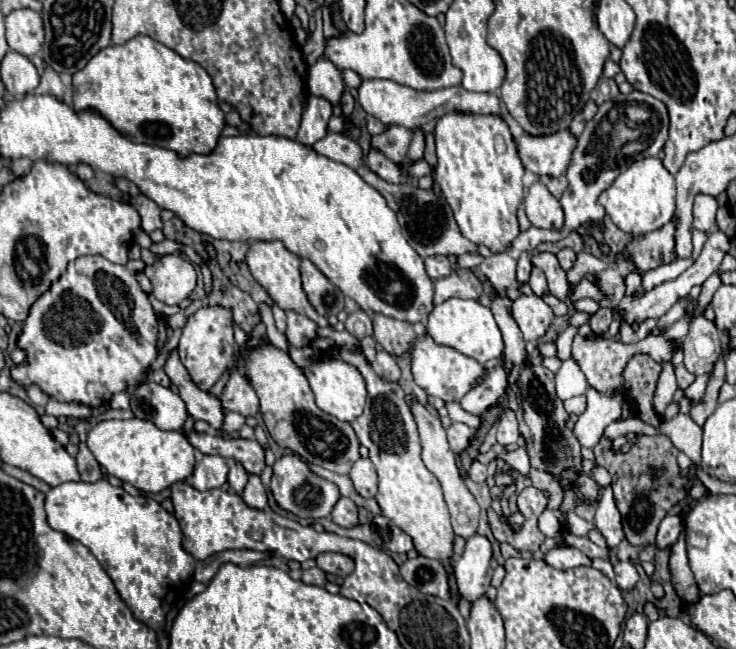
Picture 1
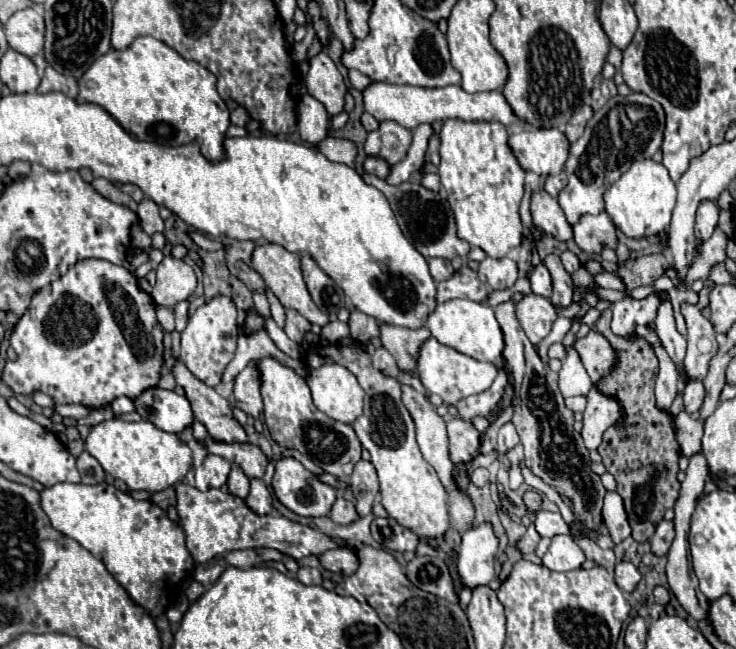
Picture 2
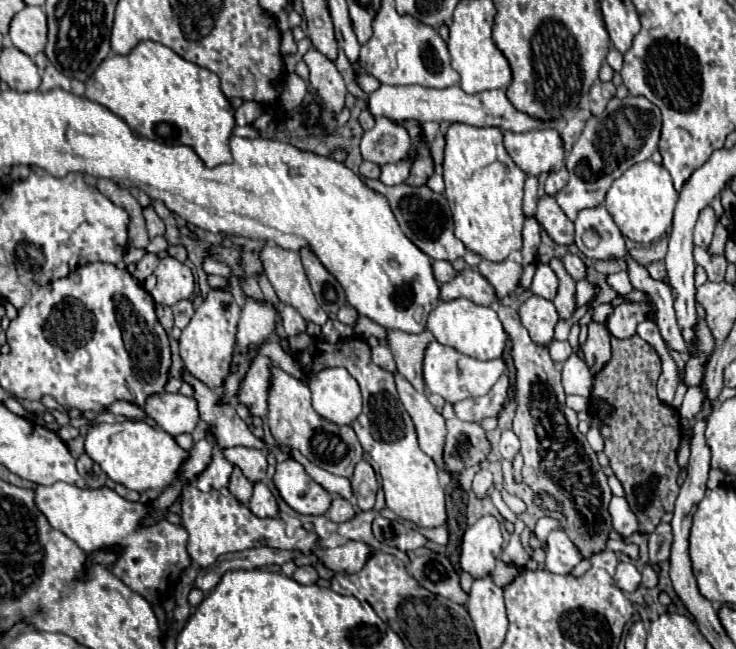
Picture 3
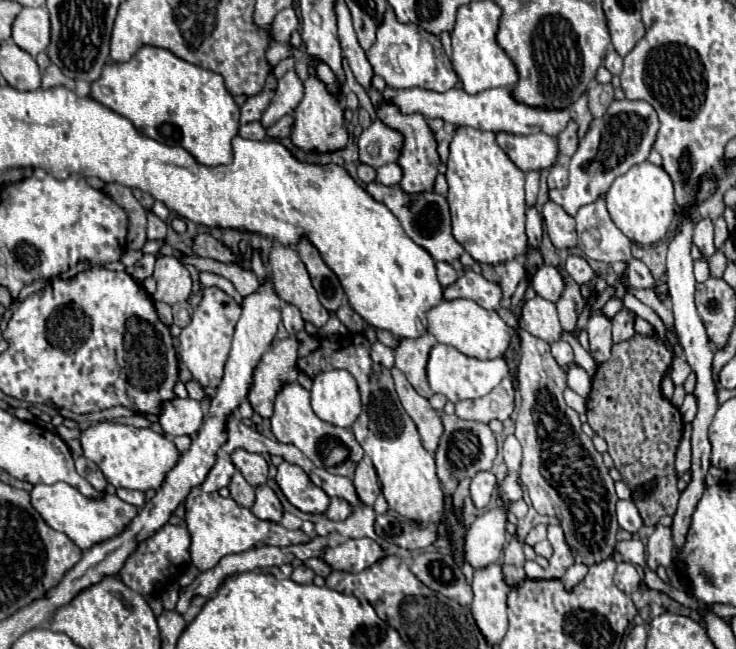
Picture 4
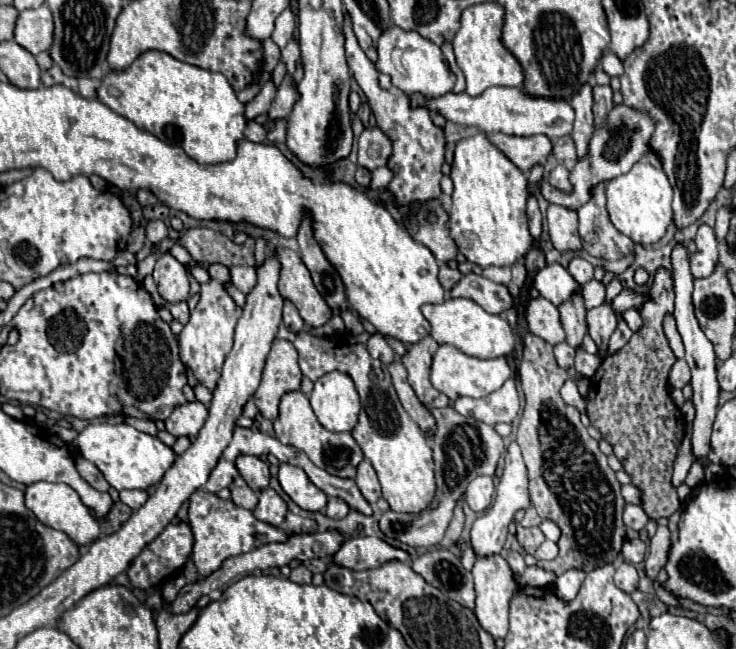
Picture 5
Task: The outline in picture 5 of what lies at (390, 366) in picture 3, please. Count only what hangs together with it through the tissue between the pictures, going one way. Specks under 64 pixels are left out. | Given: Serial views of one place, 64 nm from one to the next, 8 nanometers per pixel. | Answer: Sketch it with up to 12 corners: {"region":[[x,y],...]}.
{"region":[[382,334],[368,338],[368,352],[390,364],[396,356]]}

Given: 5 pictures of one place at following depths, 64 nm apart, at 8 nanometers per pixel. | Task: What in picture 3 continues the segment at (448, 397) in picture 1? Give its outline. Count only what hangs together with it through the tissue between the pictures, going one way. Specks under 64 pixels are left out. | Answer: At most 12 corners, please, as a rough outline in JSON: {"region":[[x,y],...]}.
{"region":[[440,342],[424,356],[424,382],[446,402],[490,392],[502,358],[476,360]]}

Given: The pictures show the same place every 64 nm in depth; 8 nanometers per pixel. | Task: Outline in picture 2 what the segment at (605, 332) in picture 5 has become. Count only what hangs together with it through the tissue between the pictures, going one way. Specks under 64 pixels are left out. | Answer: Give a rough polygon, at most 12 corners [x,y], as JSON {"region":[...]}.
{"region":[[594,328],[576,350],[594,384],[616,352]]}

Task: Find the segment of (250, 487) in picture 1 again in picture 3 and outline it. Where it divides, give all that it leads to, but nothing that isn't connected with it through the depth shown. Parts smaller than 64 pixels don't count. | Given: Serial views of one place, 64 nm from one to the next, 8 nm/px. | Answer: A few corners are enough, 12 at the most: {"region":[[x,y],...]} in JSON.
{"region":[[264,482],[254,484],[248,508],[258,518],[276,518],[278,502]]}

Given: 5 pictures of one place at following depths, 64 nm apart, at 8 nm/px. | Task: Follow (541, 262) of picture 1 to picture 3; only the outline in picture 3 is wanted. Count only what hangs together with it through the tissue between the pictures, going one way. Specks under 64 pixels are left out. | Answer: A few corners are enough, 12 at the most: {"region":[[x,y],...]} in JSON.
{"region":[[562,260],[550,262],[560,280],[554,306],[562,320],[576,312],[576,282]]}

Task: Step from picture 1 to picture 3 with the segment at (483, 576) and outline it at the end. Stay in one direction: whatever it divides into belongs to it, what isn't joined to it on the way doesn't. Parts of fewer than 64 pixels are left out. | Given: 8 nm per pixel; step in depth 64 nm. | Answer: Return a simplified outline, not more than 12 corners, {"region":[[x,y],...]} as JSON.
{"region":[[482,516],[462,536],[462,570],[488,576],[502,554],[500,522]]}

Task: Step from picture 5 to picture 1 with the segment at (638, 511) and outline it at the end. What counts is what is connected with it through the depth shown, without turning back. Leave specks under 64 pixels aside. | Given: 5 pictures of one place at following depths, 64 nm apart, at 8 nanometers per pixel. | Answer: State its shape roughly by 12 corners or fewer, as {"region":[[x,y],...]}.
{"region":[[604,488],[594,522],[608,548],[626,538],[614,492]]}

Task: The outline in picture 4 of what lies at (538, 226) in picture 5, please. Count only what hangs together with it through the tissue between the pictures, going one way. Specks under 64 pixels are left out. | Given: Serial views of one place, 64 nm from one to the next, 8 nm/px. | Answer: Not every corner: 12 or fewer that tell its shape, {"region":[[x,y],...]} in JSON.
{"region":[[534,206],[526,212],[530,248],[542,240],[542,216]]}

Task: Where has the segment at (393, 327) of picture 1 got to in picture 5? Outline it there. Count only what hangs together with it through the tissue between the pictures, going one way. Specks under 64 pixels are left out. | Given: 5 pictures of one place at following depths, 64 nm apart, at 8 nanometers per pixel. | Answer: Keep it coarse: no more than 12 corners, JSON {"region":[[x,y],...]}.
{"region":[[438,342],[412,344],[402,364],[418,400],[432,408],[440,394],[430,382]]}

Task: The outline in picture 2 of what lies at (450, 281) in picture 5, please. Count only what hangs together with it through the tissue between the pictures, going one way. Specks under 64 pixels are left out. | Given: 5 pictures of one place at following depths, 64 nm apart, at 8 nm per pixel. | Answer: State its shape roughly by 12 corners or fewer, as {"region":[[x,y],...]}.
{"region":[[430,258],[430,274],[436,282],[454,276],[448,260]]}

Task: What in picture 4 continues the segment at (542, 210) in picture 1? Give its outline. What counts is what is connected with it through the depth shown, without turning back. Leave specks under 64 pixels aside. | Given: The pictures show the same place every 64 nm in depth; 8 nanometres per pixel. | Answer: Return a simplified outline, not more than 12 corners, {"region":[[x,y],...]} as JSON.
{"region":[[546,202],[542,212],[556,248],[578,244],[576,222],[564,208]]}

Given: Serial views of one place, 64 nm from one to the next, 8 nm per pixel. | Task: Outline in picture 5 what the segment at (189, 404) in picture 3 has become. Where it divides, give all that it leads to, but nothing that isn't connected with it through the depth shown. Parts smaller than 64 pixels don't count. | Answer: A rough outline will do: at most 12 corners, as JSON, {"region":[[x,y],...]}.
{"region":[[188,402],[172,412],[166,430],[174,436],[198,436],[208,408]]}

